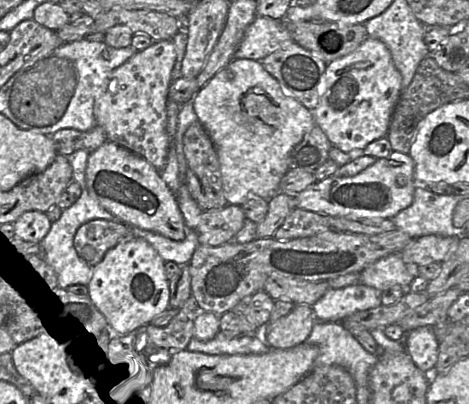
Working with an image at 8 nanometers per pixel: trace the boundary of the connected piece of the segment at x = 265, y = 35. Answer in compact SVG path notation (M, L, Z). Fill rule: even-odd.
M256 16L246 28L235 58L261 61L292 40L283 20L268 16Z

